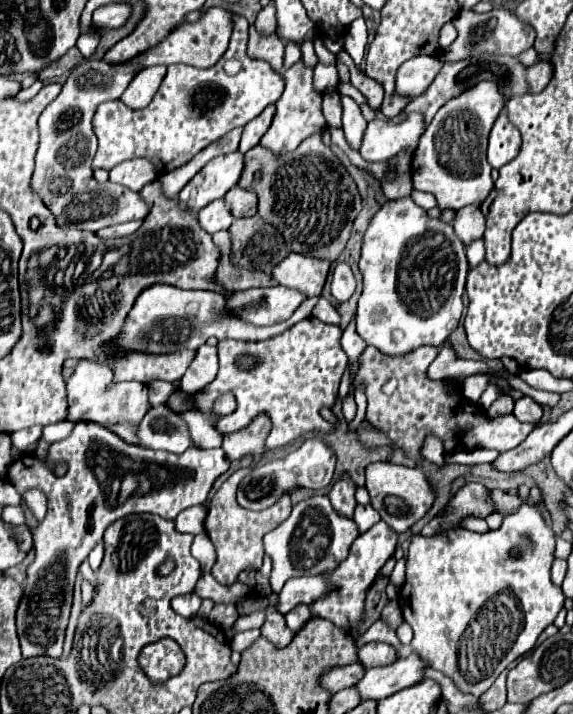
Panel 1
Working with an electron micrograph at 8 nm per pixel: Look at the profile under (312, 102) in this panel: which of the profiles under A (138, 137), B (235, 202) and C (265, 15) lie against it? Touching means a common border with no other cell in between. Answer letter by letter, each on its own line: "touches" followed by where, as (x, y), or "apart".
A: touches (284, 87)
B: apart
C: apart

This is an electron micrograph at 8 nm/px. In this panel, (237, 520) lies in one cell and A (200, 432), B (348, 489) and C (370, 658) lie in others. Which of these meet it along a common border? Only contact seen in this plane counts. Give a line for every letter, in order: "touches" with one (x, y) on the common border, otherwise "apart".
A: apart
B: apart
C: apart

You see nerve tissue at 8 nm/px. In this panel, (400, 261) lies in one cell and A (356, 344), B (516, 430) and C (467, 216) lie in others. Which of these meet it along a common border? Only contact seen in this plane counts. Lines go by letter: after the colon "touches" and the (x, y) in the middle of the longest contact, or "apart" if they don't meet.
A: touches (359, 334)
B: touches (404, 353)
C: touches (460, 238)

